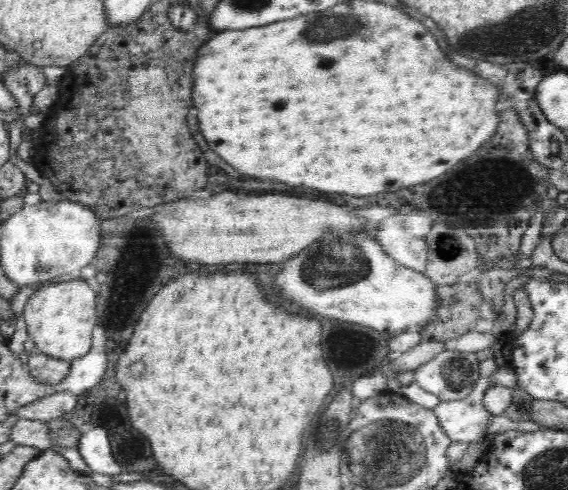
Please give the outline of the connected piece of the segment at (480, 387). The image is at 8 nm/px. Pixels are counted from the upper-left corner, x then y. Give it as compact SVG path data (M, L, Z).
M499 368L498 372L492 374L492 376L479 377L477 383L473 386L473 392L468 397L462 400L442 401L438 406L434 406L434 416L439 422L439 426L443 430L443 433L447 435L454 443L474 443L479 442L483 437L486 437L489 429L489 423L491 423L491 414L486 410L483 405L483 396L486 389L490 385L514 385L517 380L514 370L507 368Z

